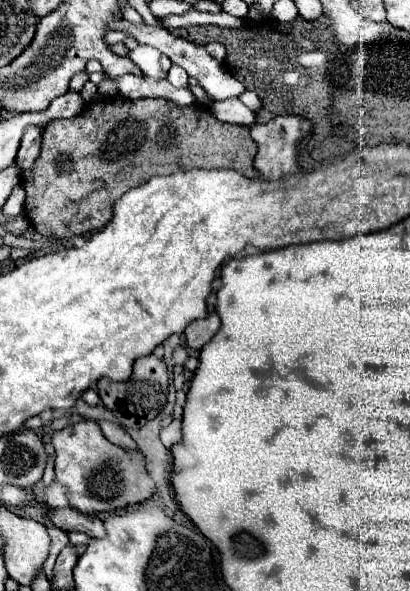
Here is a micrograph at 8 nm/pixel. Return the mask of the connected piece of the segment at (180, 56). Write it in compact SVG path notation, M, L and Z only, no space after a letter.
M119 18L119 20L115 20L115 22L109 22L109 28L111 28L111 30L121 30L121 32L129 34L129 36L135 38L139 44L147 44L147 46L153 46L153 48L161 50L173 64L179 64L181 68L185 68L185 72L187 72L189 76L197 78L199 86L205 90L205 94L207 94L213 102L227 100L227 98L237 98L237 96L241 96L241 94L247 90L245 84L241 84L241 82L235 80L231 74L227 74L227 72L223 70L223 66L221 66L215 58L211 58L211 56L205 52L205 48L201 48L201 46L197 46L197 44L193 44L193 42L189 42L189 40L175 38L175 36L169 34L165 28L157 28L157 26L149 26L149 24L137 26L137 24L133 24L133 22L129 22L129 20L123 20L123 18Z

